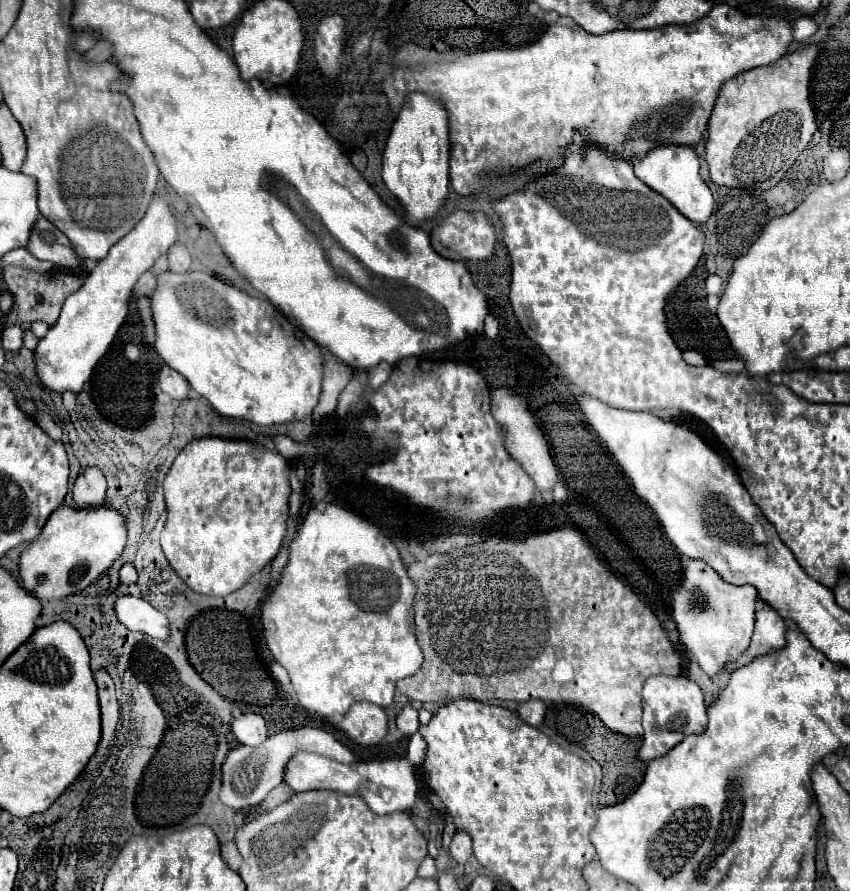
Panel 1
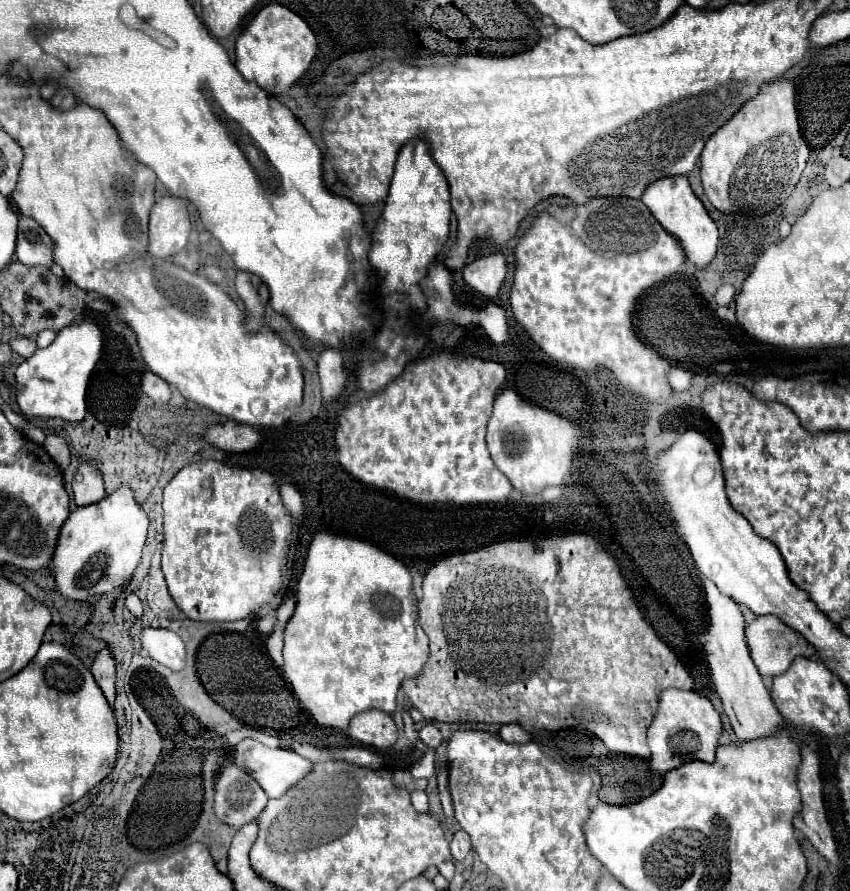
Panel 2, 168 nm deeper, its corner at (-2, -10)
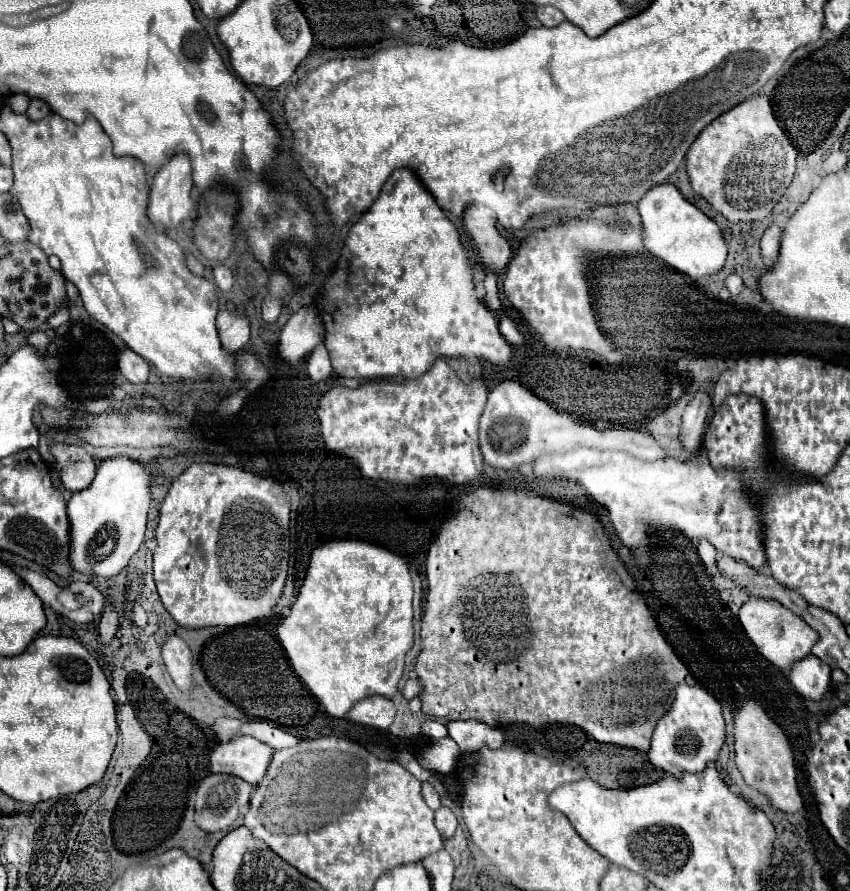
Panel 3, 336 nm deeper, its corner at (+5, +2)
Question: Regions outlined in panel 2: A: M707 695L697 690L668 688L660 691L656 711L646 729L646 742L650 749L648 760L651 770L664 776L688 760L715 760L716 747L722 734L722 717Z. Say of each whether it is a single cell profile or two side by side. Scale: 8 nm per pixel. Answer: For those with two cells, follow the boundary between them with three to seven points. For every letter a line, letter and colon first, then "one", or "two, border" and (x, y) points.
A: one

